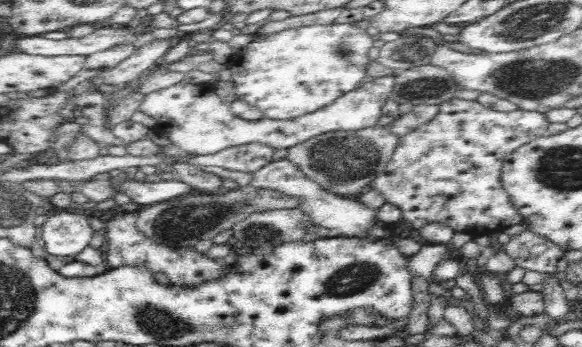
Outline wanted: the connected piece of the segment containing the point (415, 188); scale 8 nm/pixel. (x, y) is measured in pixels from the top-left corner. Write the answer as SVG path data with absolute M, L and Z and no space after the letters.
M451 98L439 105L437 116L418 126L415 130L400 137L399 144L382 173L373 180L370 188L375 189L385 202L400 208L402 218L409 226L411 233L418 233L421 228L439 222L447 224L454 233L461 232L479 237L500 232L523 222L517 209L513 207L510 196L501 184L501 166L507 152L531 142L531 138L545 136L549 121L545 113L524 111L499 112L481 106L477 101Z

